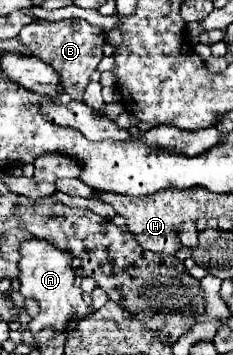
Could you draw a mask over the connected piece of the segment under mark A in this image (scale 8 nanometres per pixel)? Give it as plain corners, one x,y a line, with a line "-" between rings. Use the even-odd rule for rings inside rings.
37,238
23,242
19,248
21,248
21,262
19,262
21,296
25,300
31,298
39,304
39,314
31,318
27,330
33,334
43,328
53,328
55,332
65,330
75,314
89,310
89,304
85,304
83,300
83,290
73,284
75,270
71,268
71,256
67,252
53,248
51,242

